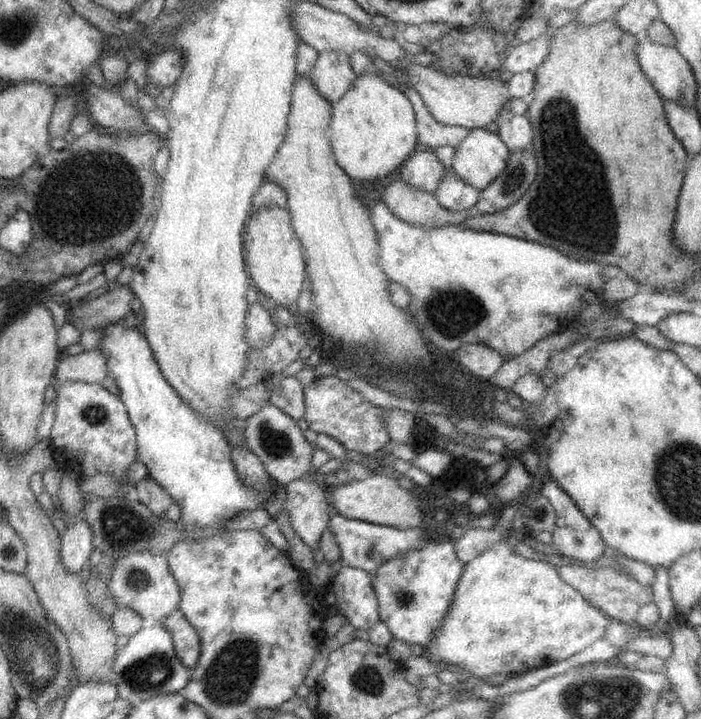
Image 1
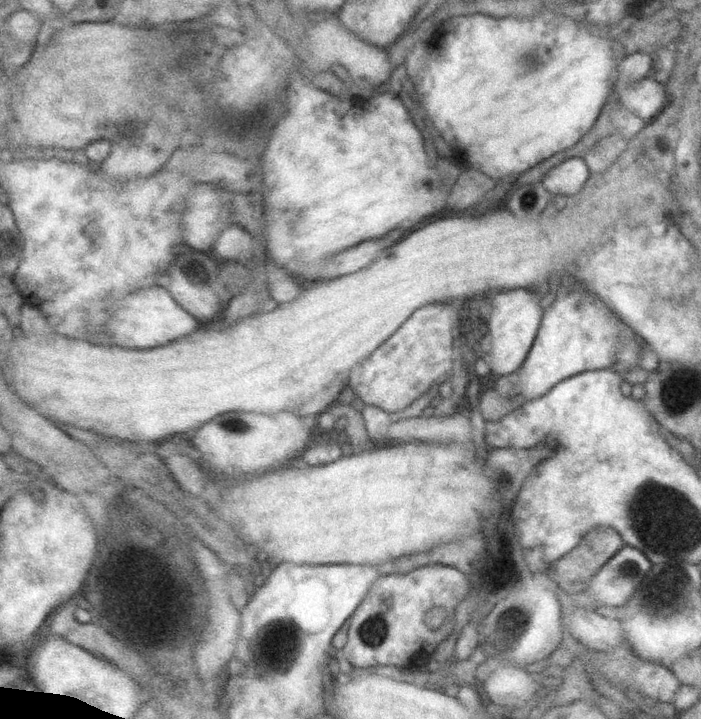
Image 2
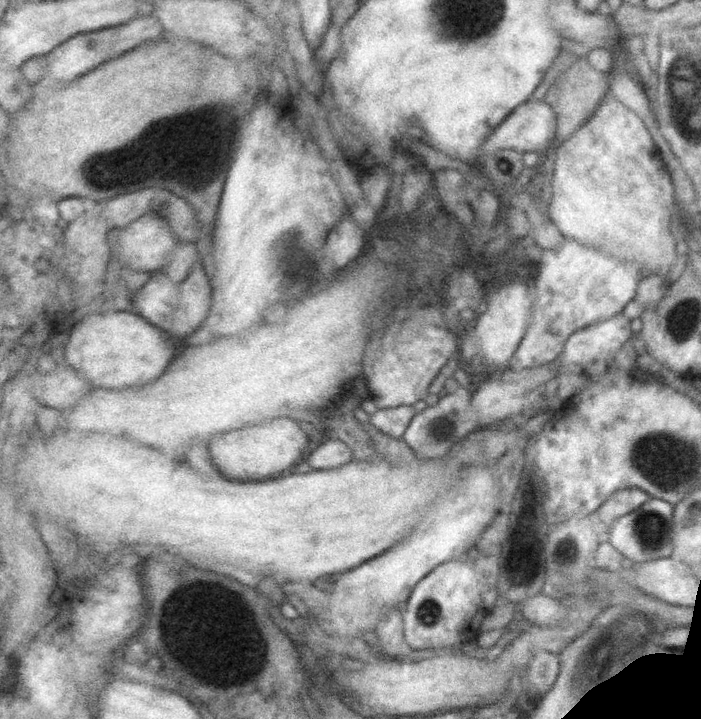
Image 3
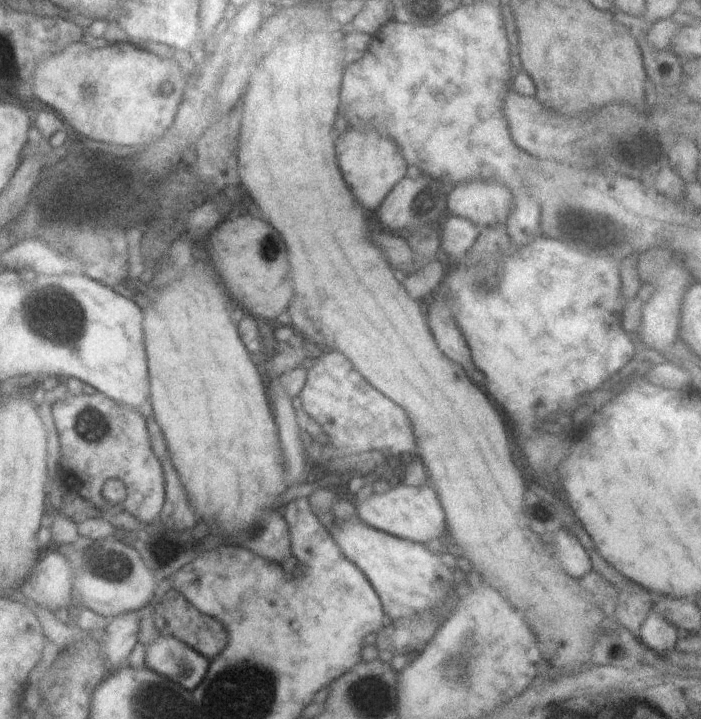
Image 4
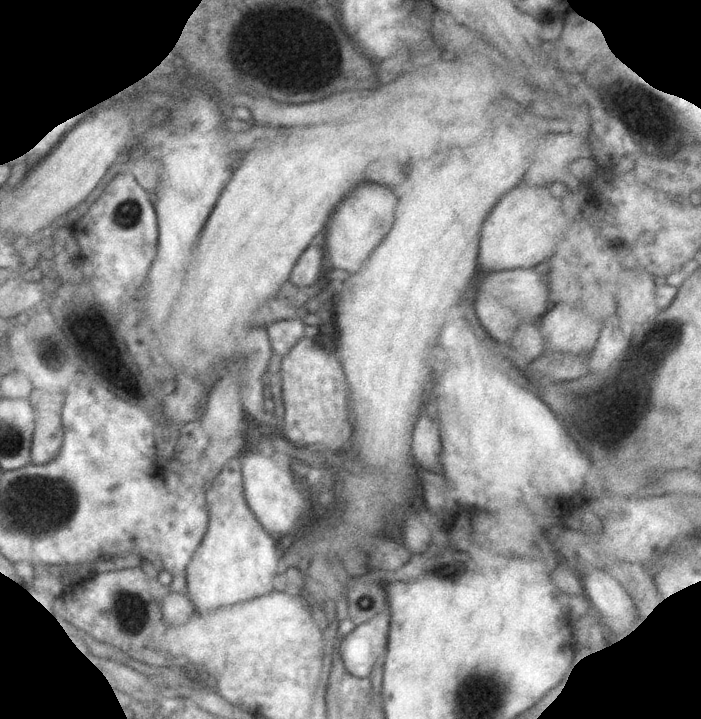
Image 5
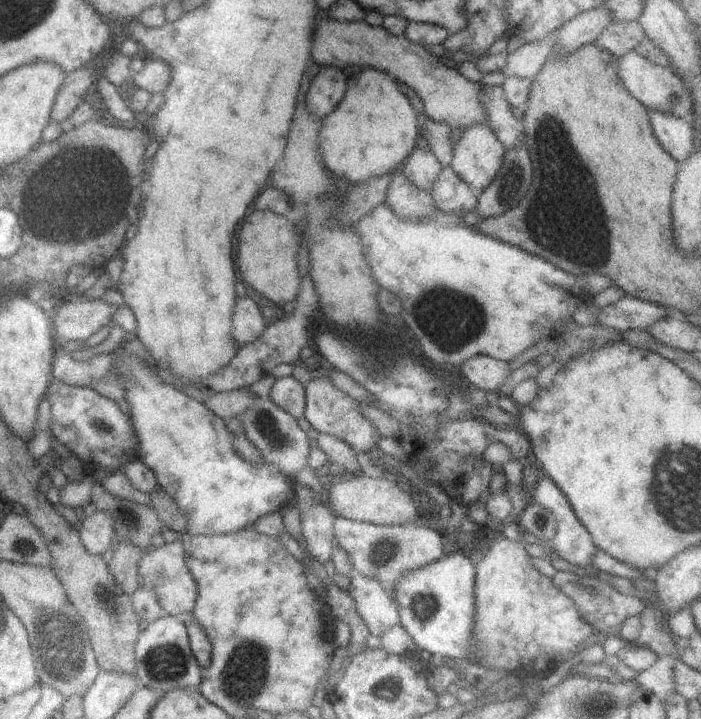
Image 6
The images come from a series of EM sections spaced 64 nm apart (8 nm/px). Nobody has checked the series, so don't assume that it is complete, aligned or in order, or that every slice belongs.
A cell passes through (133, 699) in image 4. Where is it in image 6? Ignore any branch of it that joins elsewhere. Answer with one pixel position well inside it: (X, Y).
(182, 713)

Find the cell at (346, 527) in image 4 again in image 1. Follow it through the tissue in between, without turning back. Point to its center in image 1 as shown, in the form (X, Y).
(415, 588)

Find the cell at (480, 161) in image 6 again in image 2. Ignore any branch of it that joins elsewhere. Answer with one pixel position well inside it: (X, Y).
(204, 215)

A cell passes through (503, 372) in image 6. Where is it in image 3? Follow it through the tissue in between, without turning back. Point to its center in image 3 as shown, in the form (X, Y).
(346, 241)

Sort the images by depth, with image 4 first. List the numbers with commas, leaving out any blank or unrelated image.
4, 2, 5, 3, 1, 6

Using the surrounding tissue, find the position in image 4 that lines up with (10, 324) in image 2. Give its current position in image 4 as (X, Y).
(345, 26)

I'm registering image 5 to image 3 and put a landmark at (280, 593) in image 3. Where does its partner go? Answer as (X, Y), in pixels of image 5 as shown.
(259, 122)

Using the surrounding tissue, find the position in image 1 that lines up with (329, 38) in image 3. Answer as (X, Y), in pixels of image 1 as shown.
(667, 342)

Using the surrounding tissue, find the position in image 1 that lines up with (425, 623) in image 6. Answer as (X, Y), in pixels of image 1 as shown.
(407, 617)

